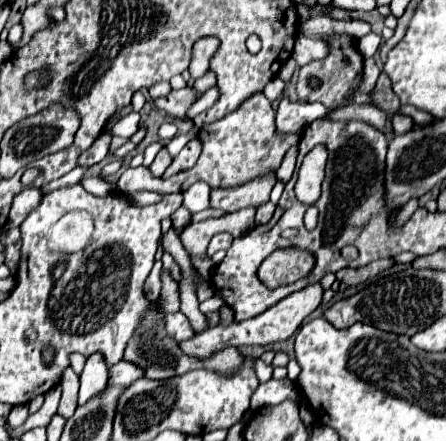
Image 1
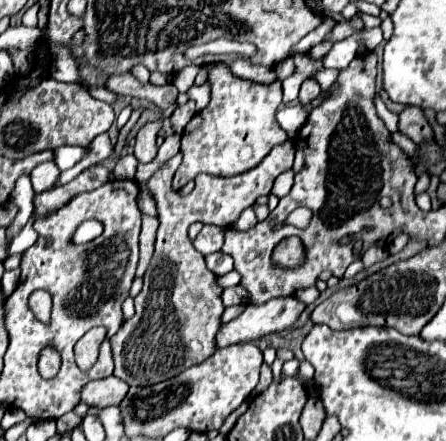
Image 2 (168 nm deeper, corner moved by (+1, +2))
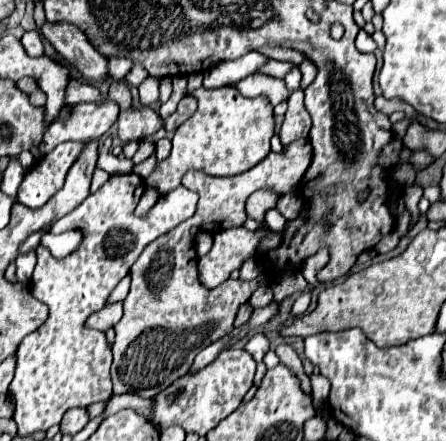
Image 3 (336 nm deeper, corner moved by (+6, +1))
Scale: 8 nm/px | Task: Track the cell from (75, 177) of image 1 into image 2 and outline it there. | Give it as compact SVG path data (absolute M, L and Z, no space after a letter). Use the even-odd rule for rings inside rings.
M21 176L21 180L17 180L15 190L11 194L11 202L17 204L17 216L7 228L7 242L11 242L33 216L33 198L35 198L35 190L31 186L31 178Z

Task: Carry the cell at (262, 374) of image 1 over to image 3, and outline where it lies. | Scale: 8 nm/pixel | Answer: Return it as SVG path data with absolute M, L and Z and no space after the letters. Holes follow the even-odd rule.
M256 333L254 337L248 339L248 343L242 347L244 351L248 351L258 363L262 361L262 357L266 355L266 351L270 349L270 343L268 343L268 337L262 335L262 333Z

